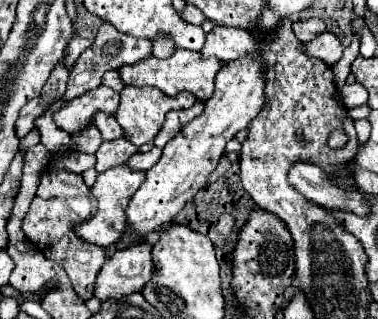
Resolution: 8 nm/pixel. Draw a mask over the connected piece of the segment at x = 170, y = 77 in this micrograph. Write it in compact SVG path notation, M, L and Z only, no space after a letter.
M175 50L175 54L165 60L157 60L157 58L149 56L135 64L123 66L123 68L119 68L119 74L121 74L121 80L131 86L155 86L161 92L165 92L167 96L175 96L175 94L187 90L199 102L205 102L213 94L213 80L215 80L215 74L219 72L219 68L223 68L221 60L201 58L197 52L191 52L191 50Z

